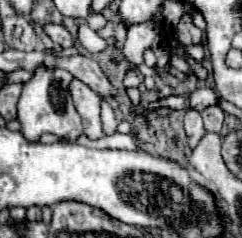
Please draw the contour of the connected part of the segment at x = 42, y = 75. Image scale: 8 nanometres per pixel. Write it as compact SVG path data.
M38 68L32 76L32 80L28 80L24 84L20 102L18 102L18 120L22 124L22 134L30 140L30 142L38 142L38 138L44 132L50 132L58 138L76 142L76 138L82 134L82 120L72 104L72 98L68 94L68 84L72 80L72 74L68 74L66 70L46 70L46 68Z

